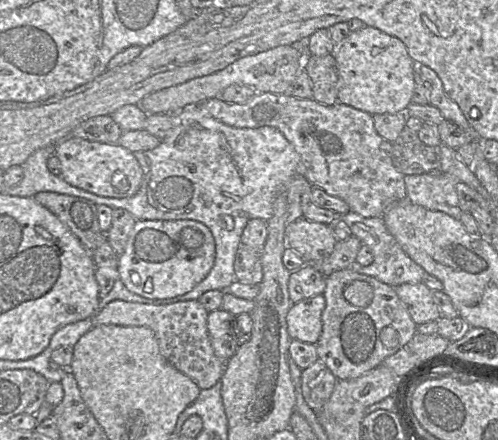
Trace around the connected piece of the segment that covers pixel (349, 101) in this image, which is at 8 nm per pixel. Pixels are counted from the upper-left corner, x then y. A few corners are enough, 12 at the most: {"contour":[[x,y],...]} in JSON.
{"contour":[[370,26],[336,46],[337,102],[405,112],[415,61]]}

